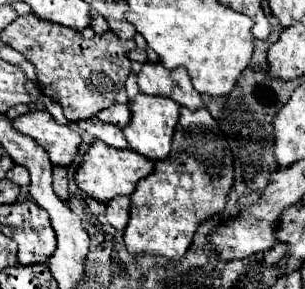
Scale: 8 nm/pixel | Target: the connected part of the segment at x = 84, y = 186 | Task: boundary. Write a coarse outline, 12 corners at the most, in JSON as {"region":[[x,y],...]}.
{"region":[[95,140],[79,162],[79,190],[107,204],[131,196],[153,162]]}

